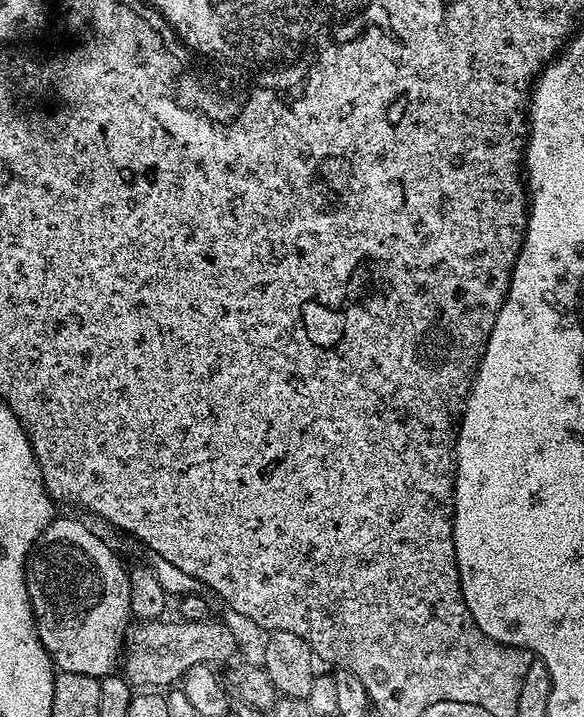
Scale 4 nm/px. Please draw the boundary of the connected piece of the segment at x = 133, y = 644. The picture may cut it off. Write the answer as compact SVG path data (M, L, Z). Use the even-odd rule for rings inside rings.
M163 619L153 620L149 624L144 622L137 623L127 633L126 639L126 654L132 660L136 660L136 672L140 672L140 676L176 677L176 672L180 672L185 676L191 667L199 664L217 666L216 664L222 660L231 661L237 654L232 650L232 637L234 636L228 636L229 625L224 622L219 624L216 620L210 621L209 624L203 624L202 621L196 619L185 619L185 624L164 624L165 621Z

